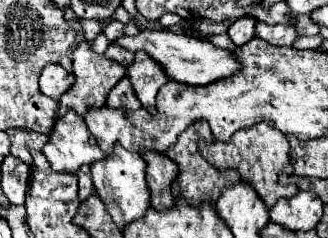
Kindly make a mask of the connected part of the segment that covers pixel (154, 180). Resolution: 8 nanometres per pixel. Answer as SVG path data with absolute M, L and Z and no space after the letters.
M145 150L141 152L147 168L145 168L145 178L147 186L151 192L151 206L157 210L167 210L173 204L173 194L171 194L171 182L177 178L177 164L155 150Z

